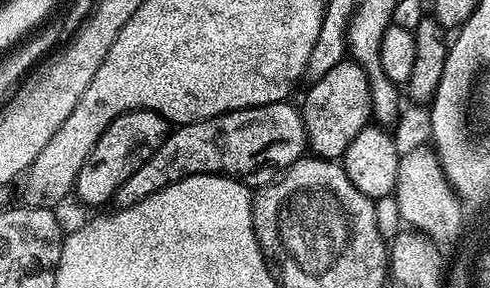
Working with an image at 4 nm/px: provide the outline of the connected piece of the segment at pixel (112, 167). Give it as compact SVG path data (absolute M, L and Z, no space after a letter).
M139 110L138 112L124 112L111 126L107 126L105 133L95 142L91 154L83 162L77 175L75 196L85 204L105 204L116 197L119 186L163 146L165 137L171 131L170 125L159 114Z

